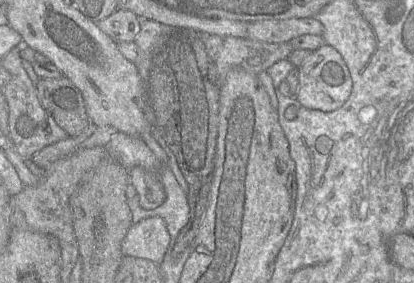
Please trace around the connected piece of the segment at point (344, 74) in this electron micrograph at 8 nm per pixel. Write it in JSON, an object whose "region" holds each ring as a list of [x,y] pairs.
{"region":[[[323,44],[297,67],[299,87],[294,98],[304,107],[332,112],[339,109],[349,98],[352,91],[350,71],[341,54],[332,46]]]}

